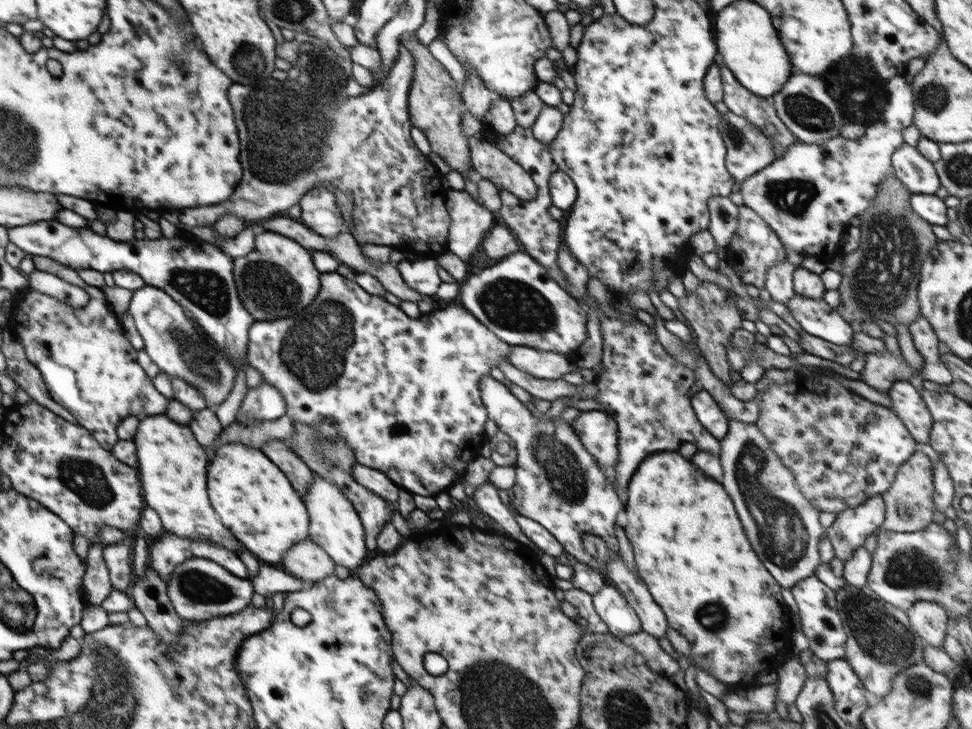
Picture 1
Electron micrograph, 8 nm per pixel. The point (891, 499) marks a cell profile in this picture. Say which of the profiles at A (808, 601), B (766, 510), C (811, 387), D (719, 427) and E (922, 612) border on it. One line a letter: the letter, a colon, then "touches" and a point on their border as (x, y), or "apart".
A: apart
B: apart
C: touches (896, 472)
D: apart
E: apart

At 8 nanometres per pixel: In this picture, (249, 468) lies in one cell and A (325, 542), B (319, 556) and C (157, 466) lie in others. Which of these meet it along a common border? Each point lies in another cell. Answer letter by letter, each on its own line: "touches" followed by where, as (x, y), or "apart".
A: touches (308, 516)
B: touches (288, 550)
C: touches (215, 510)

